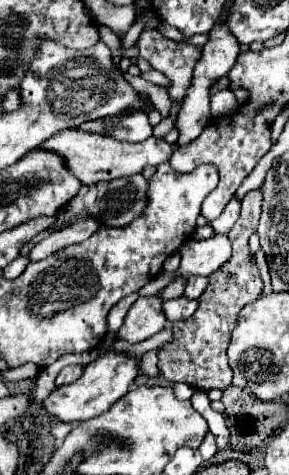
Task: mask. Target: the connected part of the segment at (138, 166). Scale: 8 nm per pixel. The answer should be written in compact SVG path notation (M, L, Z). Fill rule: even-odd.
M66 129L66 131L60 131L60 133L52 135L50 139L46 139L46 143L42 143L40 147L46 147L50 151L58 151L60 155L66 155L66 163L70 163L70 169L74 171L74 175L78 175L78 179L84 185L94 185L98 181L118 179L122 175L140 173L146 165L162 165L170 159L170 155L174 153L174 149L178 145L176 143L172 145L172 143L158 139L158 137L150 137L142 143L122 143L122 141L112 139L112 137Z

